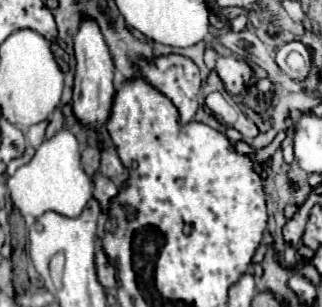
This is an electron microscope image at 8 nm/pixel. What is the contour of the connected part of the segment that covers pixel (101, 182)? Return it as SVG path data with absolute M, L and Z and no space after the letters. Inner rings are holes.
M96 173L93 177L105 177L94 180L93 195L99 202L103 213L107 215L109 213L108 209L111 207L112 199L118 194L118 188L109 178L106 178L106 176L101 173Z

